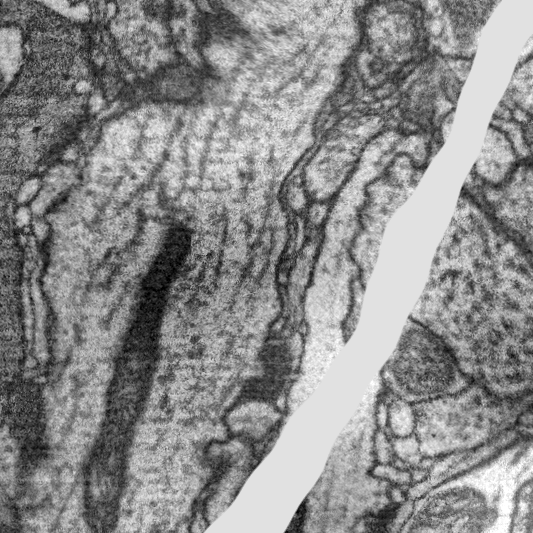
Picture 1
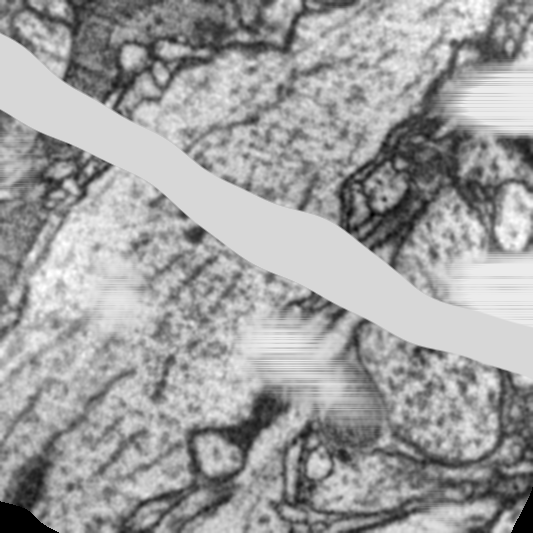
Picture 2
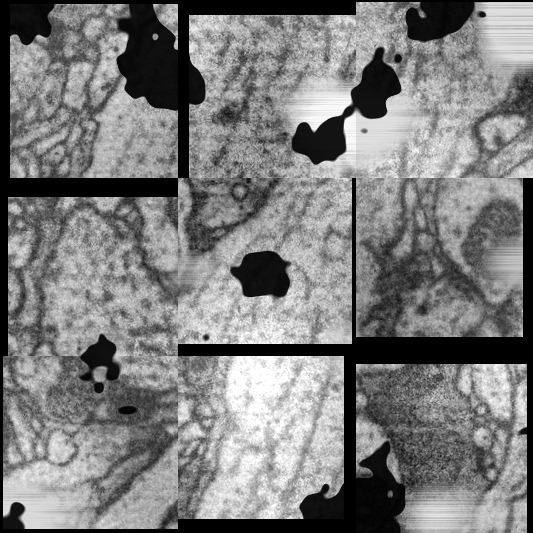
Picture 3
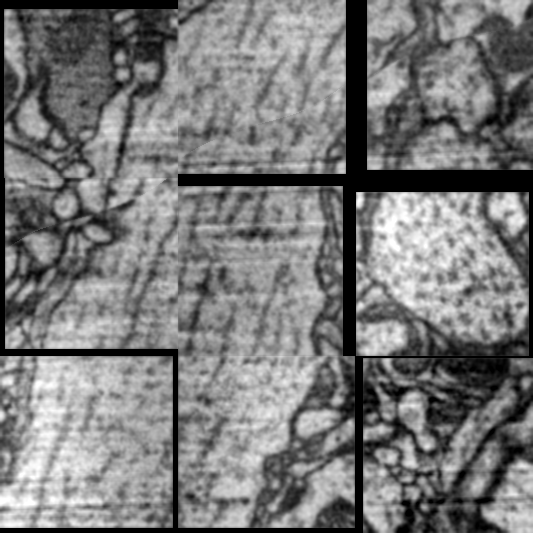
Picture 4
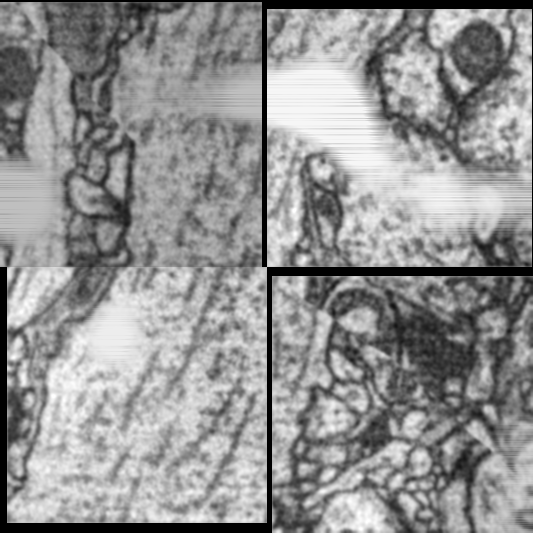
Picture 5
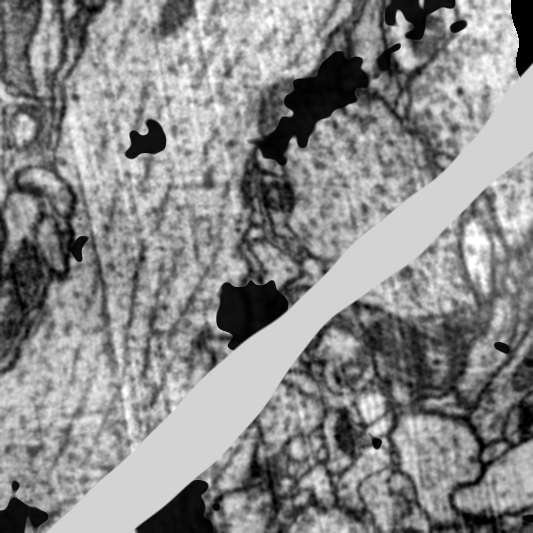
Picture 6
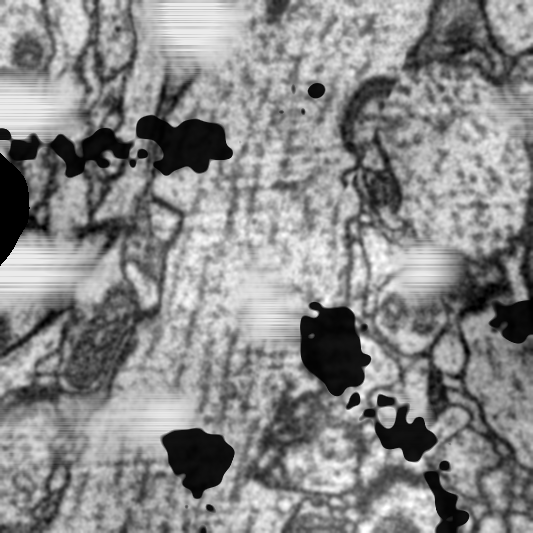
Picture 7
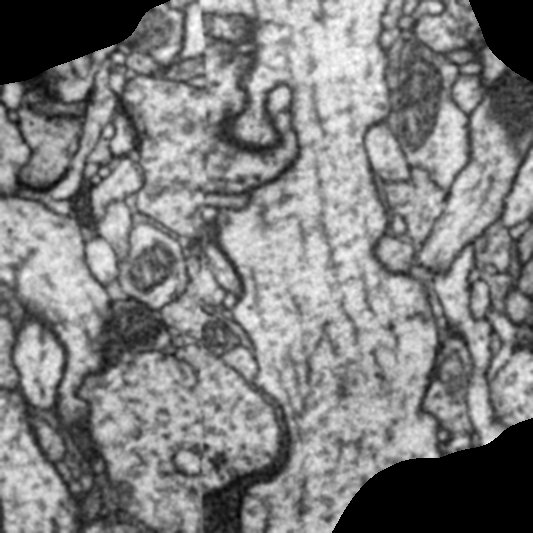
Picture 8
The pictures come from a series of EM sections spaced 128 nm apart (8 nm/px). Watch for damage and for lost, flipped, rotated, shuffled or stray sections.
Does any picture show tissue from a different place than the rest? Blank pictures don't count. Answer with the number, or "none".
none

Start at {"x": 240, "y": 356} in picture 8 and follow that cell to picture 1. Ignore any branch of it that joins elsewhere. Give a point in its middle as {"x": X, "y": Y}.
{"x": 324, "y": 174}

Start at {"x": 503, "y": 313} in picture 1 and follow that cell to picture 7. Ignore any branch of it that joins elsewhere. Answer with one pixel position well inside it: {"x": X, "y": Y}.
{"x": 458, "y": 153}

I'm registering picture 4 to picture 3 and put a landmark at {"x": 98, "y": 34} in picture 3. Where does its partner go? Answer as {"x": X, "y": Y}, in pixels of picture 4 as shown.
{"x": 62, "y": 168}

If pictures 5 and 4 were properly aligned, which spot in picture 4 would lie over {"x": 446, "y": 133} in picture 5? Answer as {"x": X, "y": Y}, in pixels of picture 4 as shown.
{"x": 489, "y": 126}

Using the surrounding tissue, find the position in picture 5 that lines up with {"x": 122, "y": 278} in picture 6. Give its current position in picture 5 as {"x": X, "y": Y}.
{"x": 197, "y": 289}

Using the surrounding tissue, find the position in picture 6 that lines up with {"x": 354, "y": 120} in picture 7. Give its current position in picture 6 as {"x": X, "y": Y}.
{"x": 263, "y": 99}

